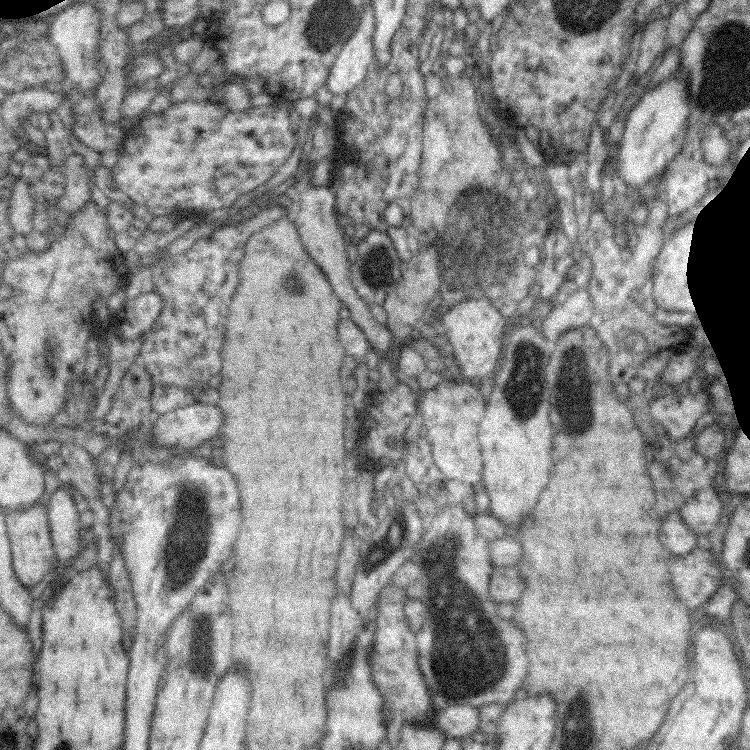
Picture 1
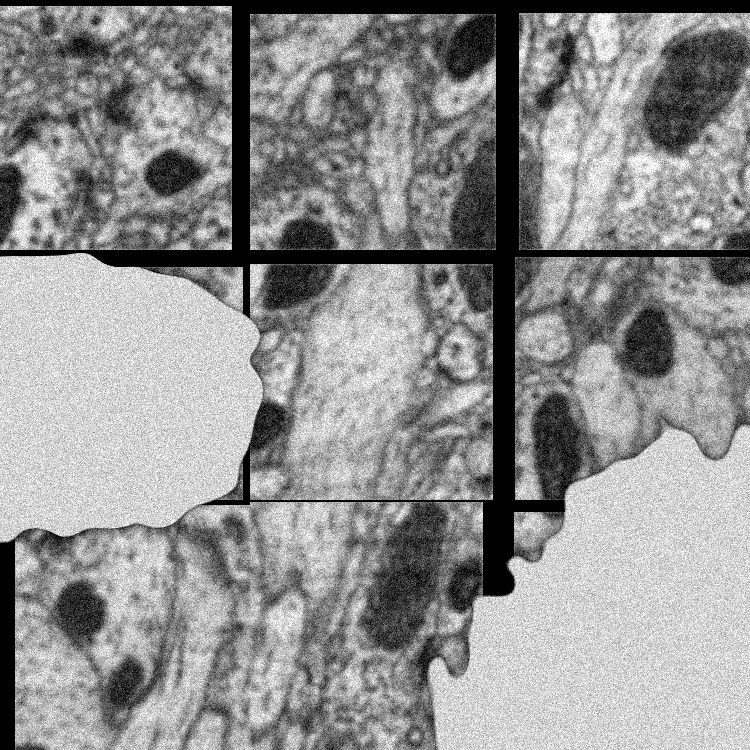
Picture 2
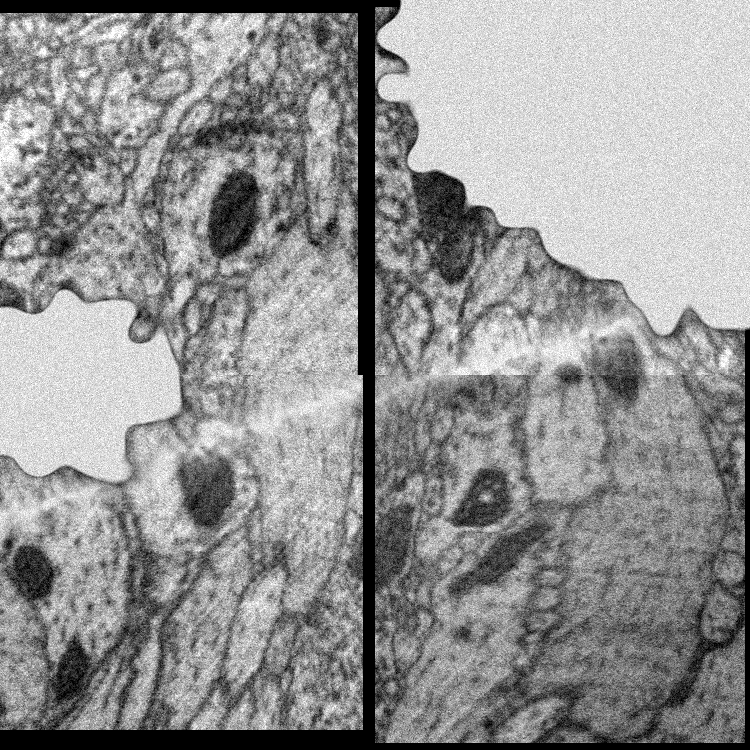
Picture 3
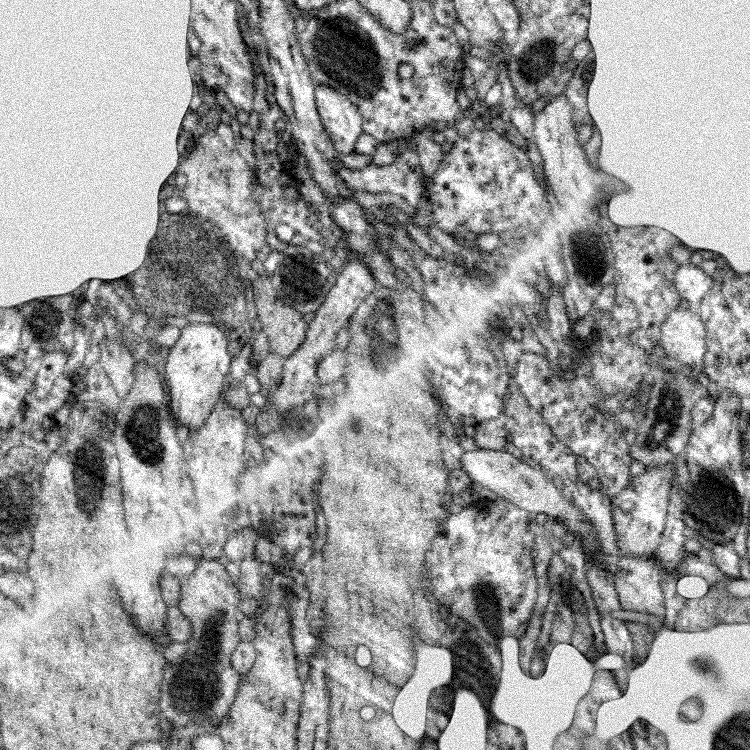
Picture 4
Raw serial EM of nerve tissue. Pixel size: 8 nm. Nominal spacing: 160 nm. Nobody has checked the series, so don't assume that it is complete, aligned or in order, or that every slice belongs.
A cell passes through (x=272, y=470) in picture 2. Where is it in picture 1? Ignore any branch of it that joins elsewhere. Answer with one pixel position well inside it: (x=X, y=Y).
(x=190, y=426)

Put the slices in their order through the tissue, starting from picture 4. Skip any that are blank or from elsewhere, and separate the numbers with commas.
4, 1, 3, 2

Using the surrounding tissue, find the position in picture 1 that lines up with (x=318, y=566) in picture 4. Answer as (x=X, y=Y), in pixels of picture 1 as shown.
(x=347, y=523)

